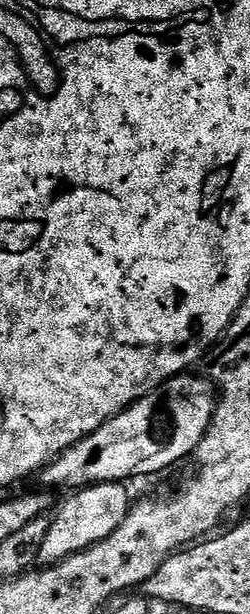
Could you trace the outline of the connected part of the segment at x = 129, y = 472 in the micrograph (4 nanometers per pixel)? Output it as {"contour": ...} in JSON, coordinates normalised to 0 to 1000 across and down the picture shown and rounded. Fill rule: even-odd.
{"contour":[[[772,609],[696,612],[616,638],[588,640],[568,651],[540,653],[520,664],[496,664],[468,678],[444,679],[412,694],[396,694],[396,700],[380,700],[360,710],[248,736],[224,749],[208,749],[188,761],[164,764],[156,780],[184,788],[176,793],[304,798],[348,795],[364,788],[516,785],[528,775],[612,775],[624,769],[668,767],[736,743],[768,744],[852,679],[860,634],[816,611],[756,611]]]}

